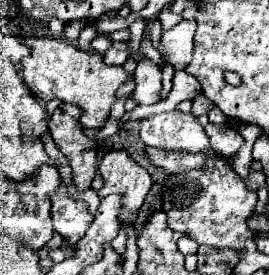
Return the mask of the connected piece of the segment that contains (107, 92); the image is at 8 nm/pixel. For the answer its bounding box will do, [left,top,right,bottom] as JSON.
[22,36,134,128]

